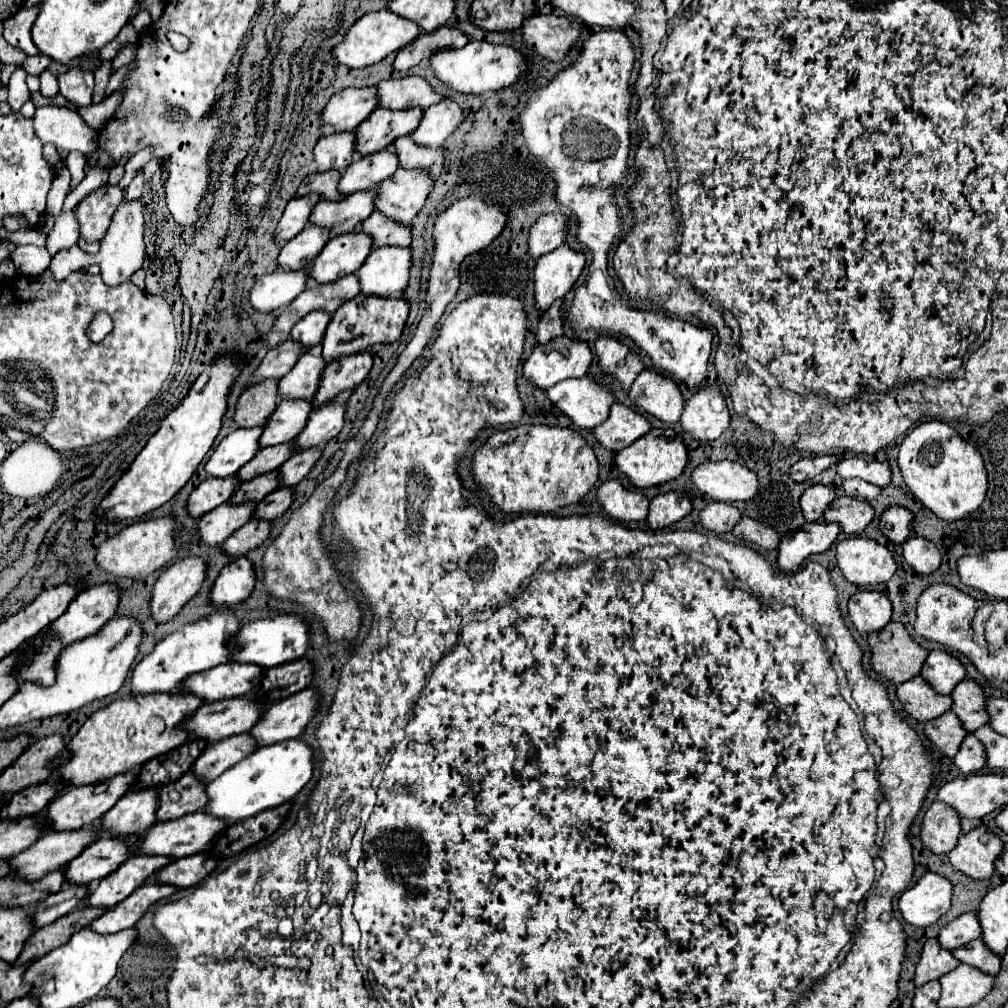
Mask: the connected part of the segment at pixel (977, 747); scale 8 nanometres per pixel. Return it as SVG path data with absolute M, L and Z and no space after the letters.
M973 733L963 739L953 763L963 775L973 775L985 767L985 749L981 749L981 743L973 737Z

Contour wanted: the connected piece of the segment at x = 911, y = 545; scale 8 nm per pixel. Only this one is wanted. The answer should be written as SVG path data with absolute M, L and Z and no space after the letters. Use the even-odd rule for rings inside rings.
M909 537L903 543L903 559L921 575L929 575L941 565L939 549L923 537Z

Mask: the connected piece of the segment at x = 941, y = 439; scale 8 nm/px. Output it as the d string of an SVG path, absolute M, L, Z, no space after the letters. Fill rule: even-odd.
M927 421L927 423L915 427L903 439L903 443L899 447L899 467L901 467L901 475L903 475L909 491L913 493L913 497L917 501L921 501L929 511L933 511L939 519L943 519L947 523L953 523L953 521L959 521L959 519L971 515L973 511L979 509L979 505L985 499L987 473L985 473L985 465L983 465L981 453L977 449L973 449L973 445L963 441L957 435L957 431L953 427L949 427L947 423Z

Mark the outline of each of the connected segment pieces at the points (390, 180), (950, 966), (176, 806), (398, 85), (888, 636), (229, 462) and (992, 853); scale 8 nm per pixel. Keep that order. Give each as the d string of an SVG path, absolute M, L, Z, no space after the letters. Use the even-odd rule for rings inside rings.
M397 169L393 177L387 177L373 187L377 193L375 209L401 225L411 225L431 187L433 179L427 173Z
M929 939L923 945L923 953L921 953L921 959L915 969L915 979L913 979L915 987L925 985L927 981L939 979L941 975L953 971L957 965L959 965L959 961L951 955L951 951L941 949L937 939Z
M185 773L181 779L159 789L157 821L171 821L201 811L205 803L205 785L201 785L201 781L193 781L193 777Z
M405 77L381 81L377 87L377 105L383 109L427 109L441 99L443 95L435 93L423 77Z
M891 621L881 631L869 633L871 667L875 673L899 685L919 675L925 663L927 651L919 647L903 627L903 623Z
M261 427L253 429L235 429L229 433L219 447L213 451L205 465L209 477L231 477L259 451Z
M985 827L973 829L967 835L959 837L959 843L955 849L949 851L949 861L959 873L973 877L973 879L991 879L995 871L995 859L1003 849L1003 843L999 837L989 835L989 841L983 843L981 837L987 833Z

